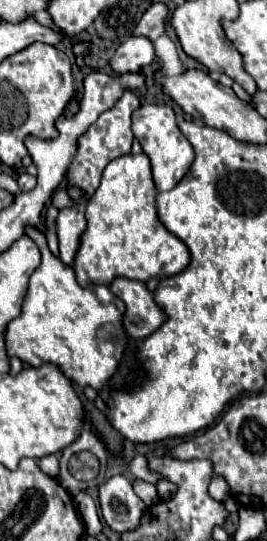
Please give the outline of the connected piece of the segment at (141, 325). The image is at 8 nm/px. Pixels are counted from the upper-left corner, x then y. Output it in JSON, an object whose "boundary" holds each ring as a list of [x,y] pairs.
{"boundary":[[[117,277],[109,289],[125,303],[125,331],[133,339],[145,339],[155,333],[165,321],[167,315],[155,303],[153,293],[141,281],[131,281],[125,277]]]}

